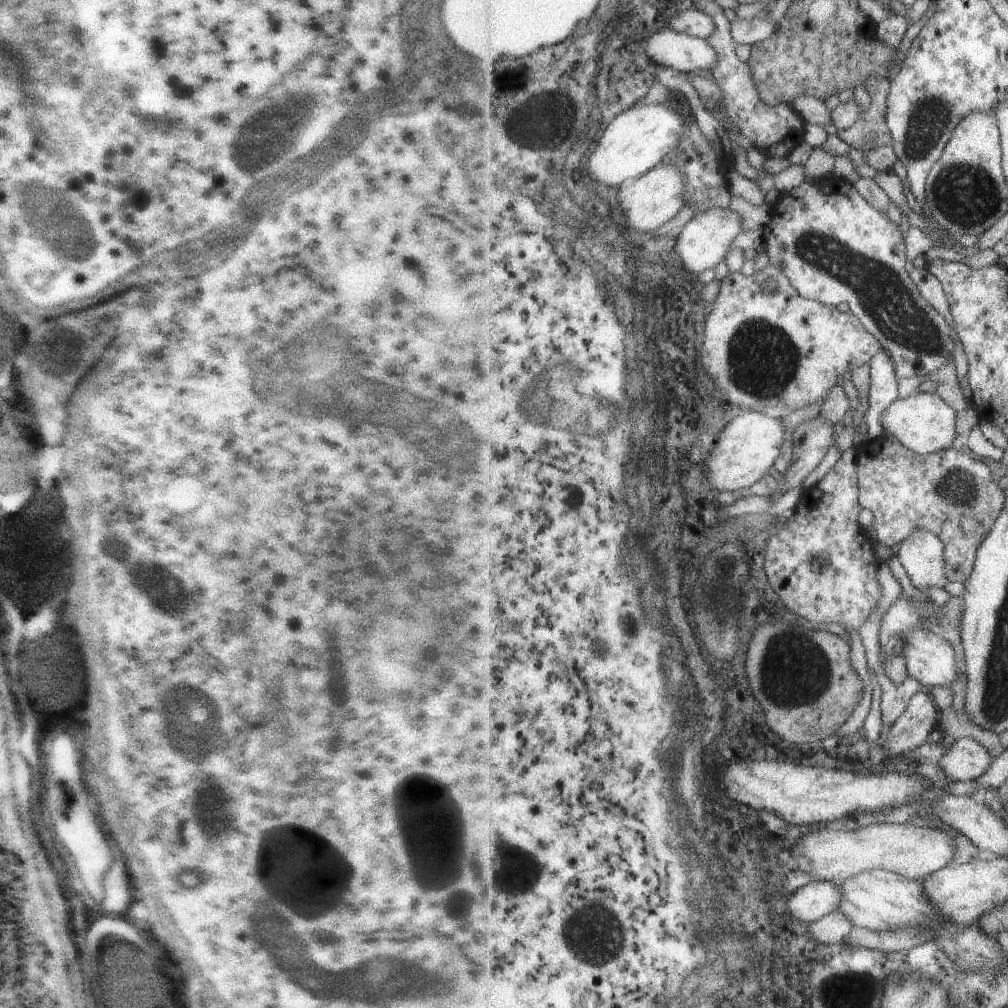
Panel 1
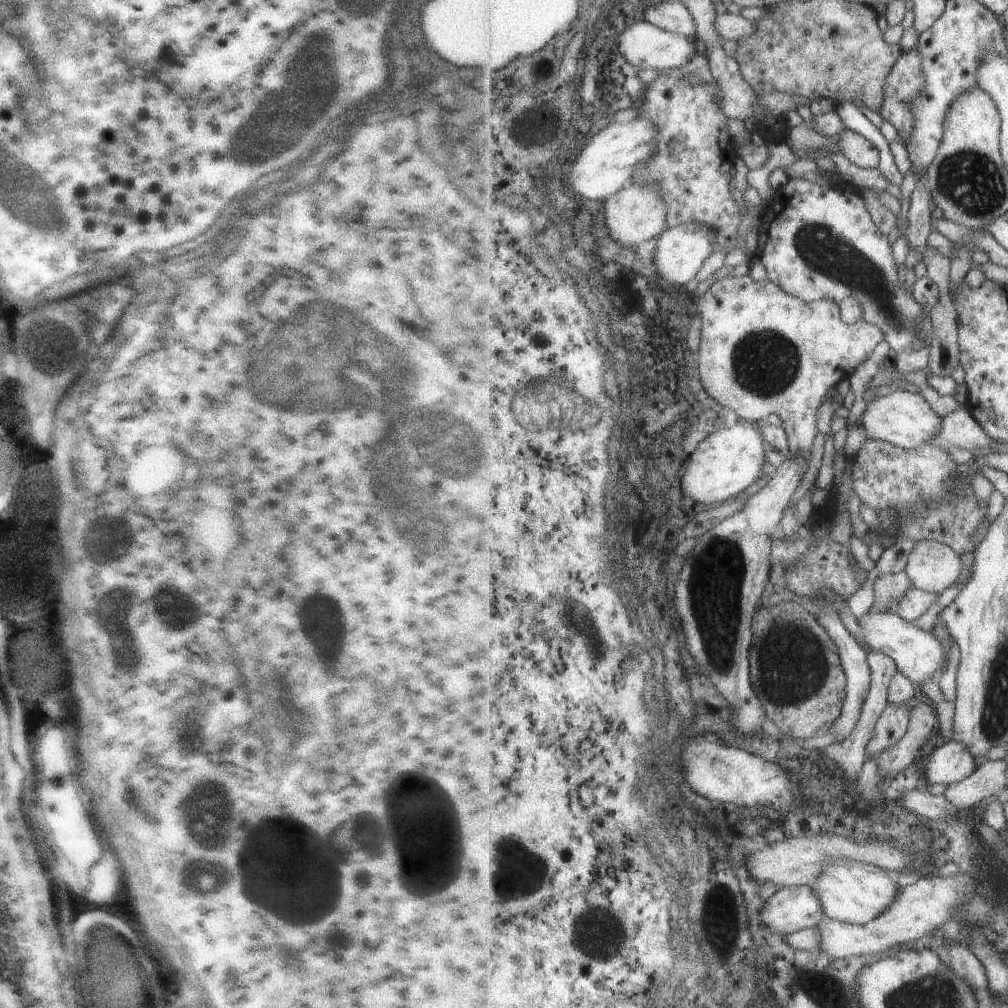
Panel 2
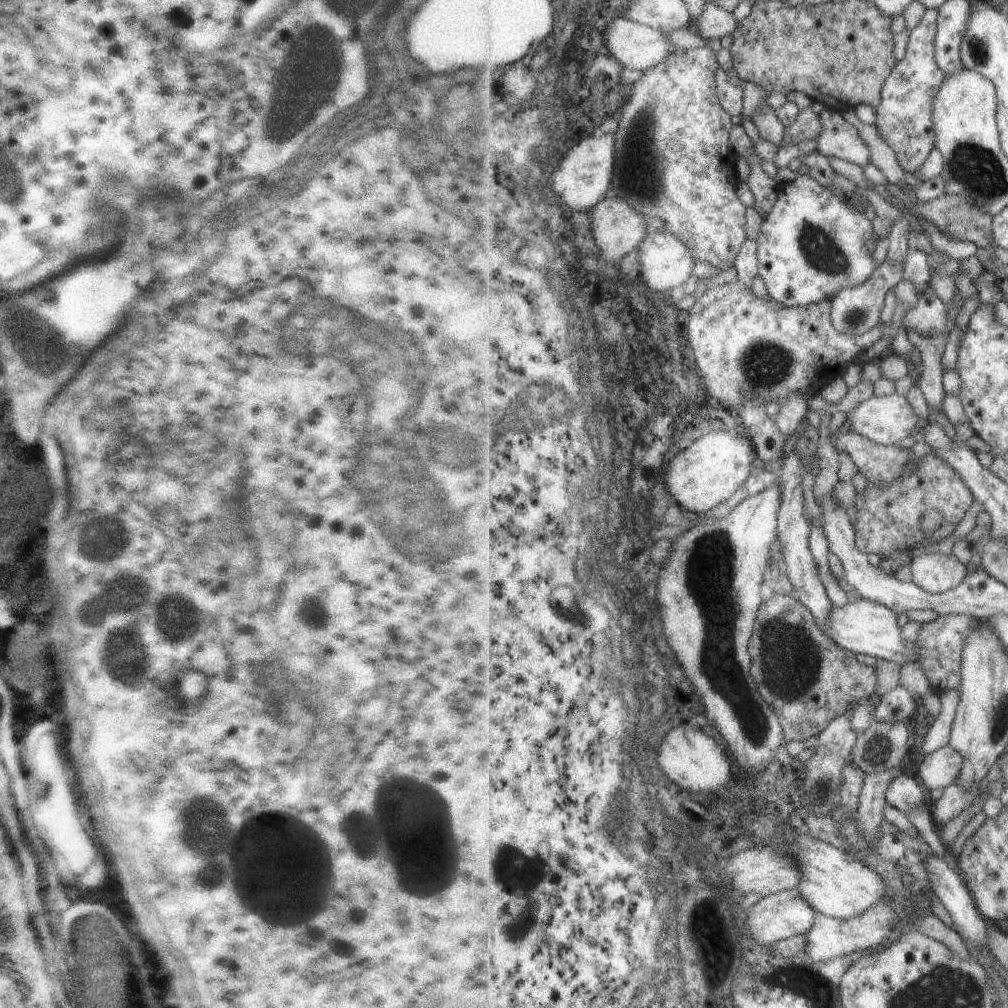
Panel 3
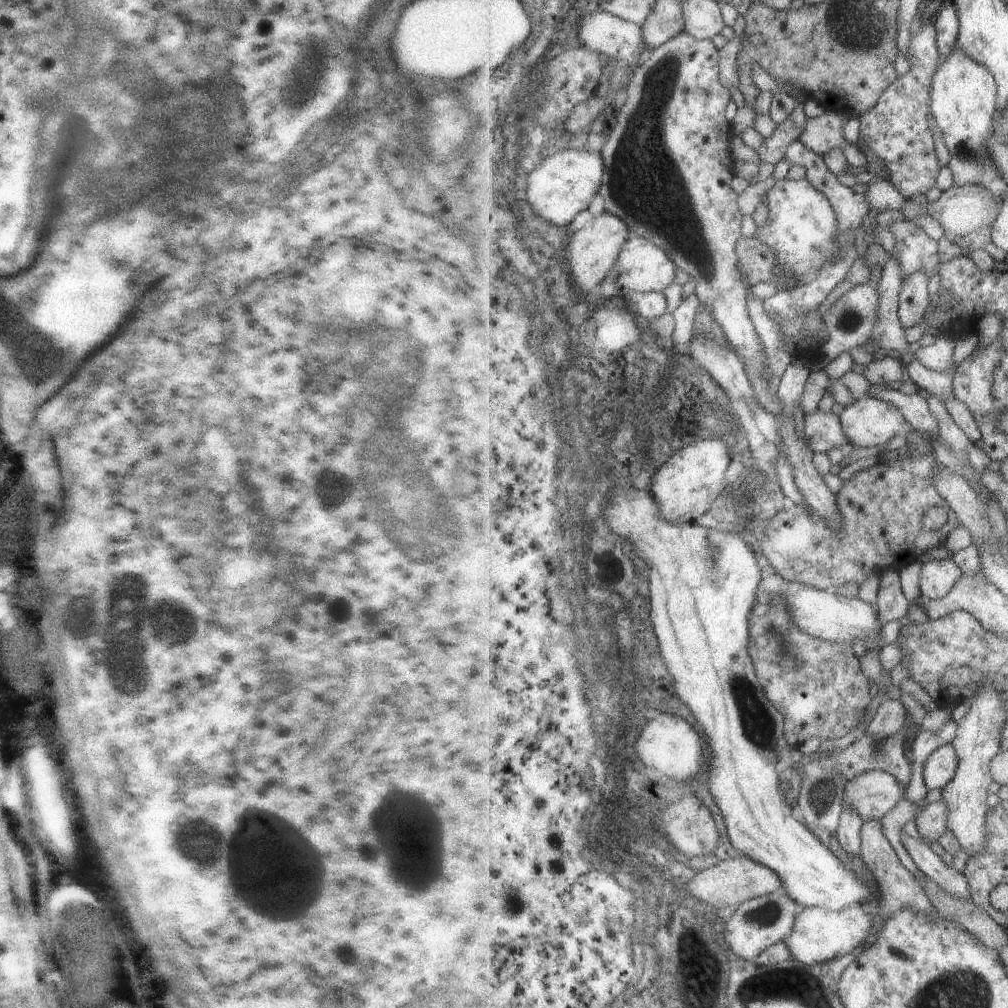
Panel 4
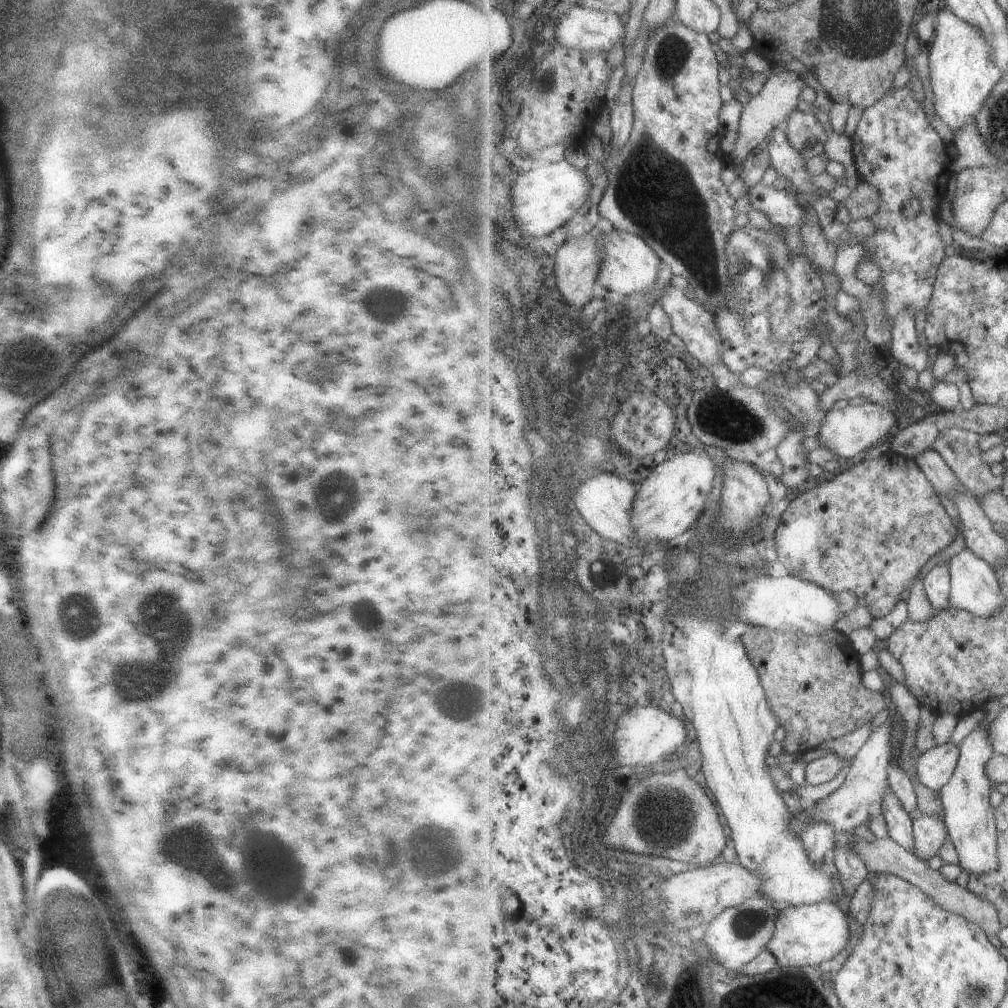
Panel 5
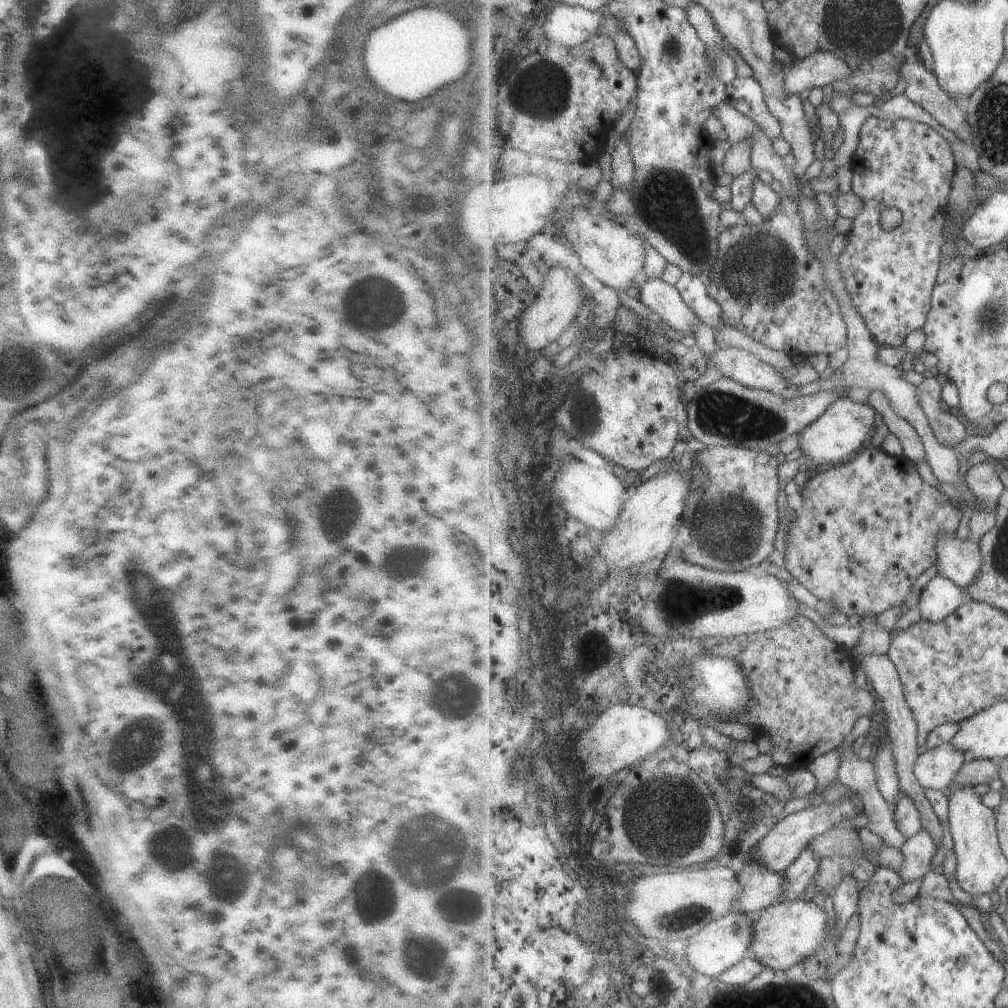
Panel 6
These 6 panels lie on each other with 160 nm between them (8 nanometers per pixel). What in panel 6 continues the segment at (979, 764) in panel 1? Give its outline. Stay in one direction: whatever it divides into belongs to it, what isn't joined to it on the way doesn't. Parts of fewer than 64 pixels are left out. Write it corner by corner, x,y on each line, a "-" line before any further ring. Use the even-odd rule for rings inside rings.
943,743
919,755
914,773
921,786
945,793
966,762
964,752

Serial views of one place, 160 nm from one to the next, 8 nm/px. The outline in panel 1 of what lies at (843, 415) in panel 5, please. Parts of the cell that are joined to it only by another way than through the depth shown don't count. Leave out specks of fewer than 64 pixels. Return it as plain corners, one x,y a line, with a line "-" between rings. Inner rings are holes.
933,392
927,393
913,393
907,398
899,398
896,402
893,402
892,406
889,406
885,413
882,415
883,428
894,435
902,446
905,446
908,450
913,450
919,455
929,455
941,450
947,450
952,448
955,442
957,434
957,412
940,398
938,394

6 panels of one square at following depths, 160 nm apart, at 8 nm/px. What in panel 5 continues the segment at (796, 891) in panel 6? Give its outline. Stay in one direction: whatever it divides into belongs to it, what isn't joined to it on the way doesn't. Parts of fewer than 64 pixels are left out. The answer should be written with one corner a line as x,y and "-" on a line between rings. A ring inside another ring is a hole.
810,823
802,834
805,852
812,861
819,865
829,850
836,846
836,830
827,823

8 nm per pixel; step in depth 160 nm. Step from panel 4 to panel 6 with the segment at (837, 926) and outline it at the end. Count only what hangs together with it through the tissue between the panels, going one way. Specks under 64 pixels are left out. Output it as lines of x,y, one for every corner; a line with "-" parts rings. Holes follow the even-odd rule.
820,900
778,901
761,913
754,926
754,937
749,947
749,956
755,957
773,970
787,970
811,956
827,938
829,914
823,909

